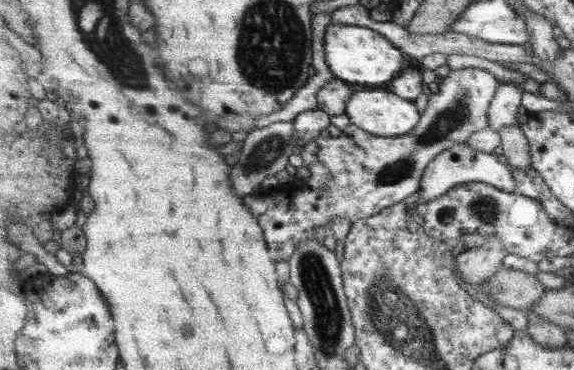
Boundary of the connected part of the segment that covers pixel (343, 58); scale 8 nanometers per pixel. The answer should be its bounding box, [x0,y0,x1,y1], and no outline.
[325,25,404,85]

